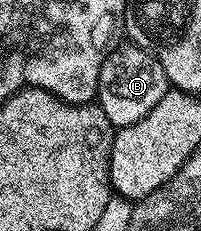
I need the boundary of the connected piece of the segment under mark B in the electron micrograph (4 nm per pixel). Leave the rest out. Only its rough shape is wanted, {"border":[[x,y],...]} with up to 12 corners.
{"border":[[139,45],[101,63],[97,103],[116,127],[137,123],[169,82]]}

